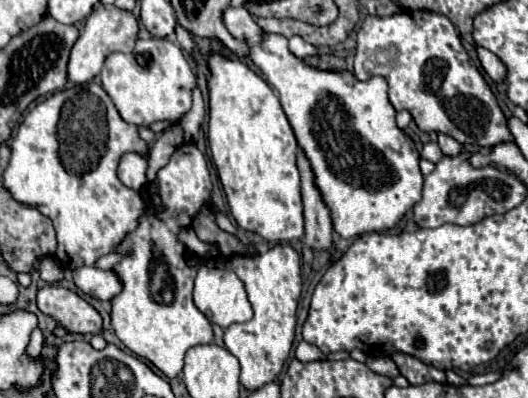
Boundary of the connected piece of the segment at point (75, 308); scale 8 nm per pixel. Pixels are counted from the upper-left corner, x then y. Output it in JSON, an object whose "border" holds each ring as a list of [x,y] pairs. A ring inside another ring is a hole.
{"border":[[[45,285],[37,293],[37,307],[57,319],[69,333],[101,333],[101,315],[85,299],[61,285]]]}

